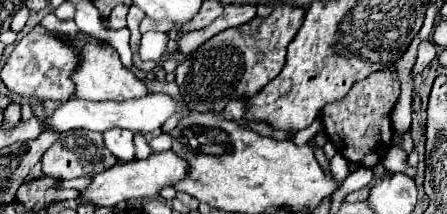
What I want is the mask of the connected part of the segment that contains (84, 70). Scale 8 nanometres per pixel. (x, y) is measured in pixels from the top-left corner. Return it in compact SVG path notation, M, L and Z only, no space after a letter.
M53 32L57 36L61 36L61 40L65 40L67 44L71 44L73 48L77 48L79 52L79 64L75 68L75 72L71 74L71 80L75 82L75 96L77 98L85 98L85 100L97 100L97 102L103 102L103 100L131 100L131 98L141 98L147 94L147 88L141 80L137 80L133 76L131 70L127 70L121 60L119 60L119 54L113 46L109 44L95 44L95 42L89 42L89 40L81 40L81 38L73 38L69 34L61 34L61 32Z

